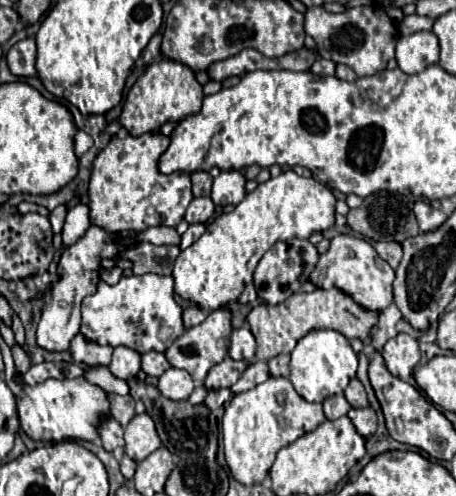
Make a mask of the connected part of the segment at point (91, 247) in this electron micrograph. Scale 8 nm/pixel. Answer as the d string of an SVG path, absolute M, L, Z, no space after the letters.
M89 227L77 243L65 249L59 261L59 265L63 267L63 275L59 277L59 281L53 283L51 299L45 305L41 313L41 321L37 325L37 345L39 347L43 347L45 351L67 351L69 349L69 343L79 333L79 325L81 325L79 305L85 295L95 291L95 285L99 281L99 261L111 259L121 249L123 247L111 243L111 235L99 227Z

